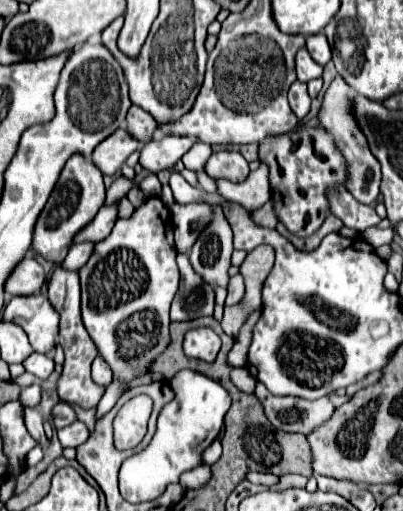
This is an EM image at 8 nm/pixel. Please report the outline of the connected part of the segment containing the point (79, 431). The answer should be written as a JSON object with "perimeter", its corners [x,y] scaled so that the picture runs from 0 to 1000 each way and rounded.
{"perimeter":[[[181,826],[181,830],[161,834],[161,838],[151,838],[141,845],[141,857],[146,857],[151,873],[181,873],[186,877],[186,873],[206,869],[211,857],[221,857],[221,841],[211,838],[206,826]]]}

